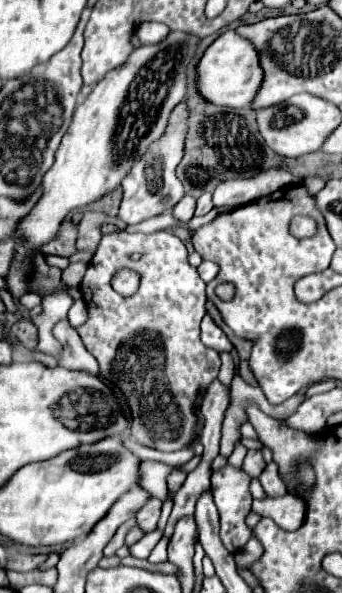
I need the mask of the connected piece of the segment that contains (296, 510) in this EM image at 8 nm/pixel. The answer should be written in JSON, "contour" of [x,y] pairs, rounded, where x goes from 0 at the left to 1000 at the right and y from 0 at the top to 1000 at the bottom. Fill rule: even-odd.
{"contour":[[[839,833],[827,840],[740,843],[740,863],[792,874],[827,894],[868,894],[892,874],[892,847]]]}

